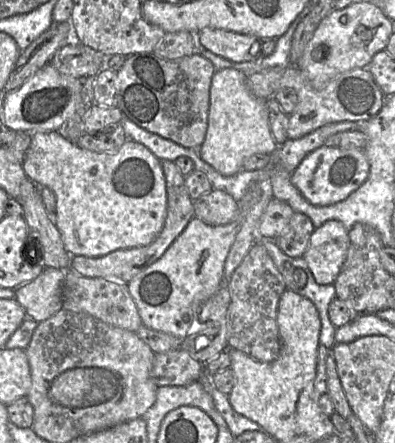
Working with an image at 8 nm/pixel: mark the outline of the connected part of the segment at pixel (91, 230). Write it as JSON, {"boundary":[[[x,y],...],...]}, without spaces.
{"boundary":[[[55,130],[50,132],[35,132],[31,134],[31,143],[26,151],[22,166],[27,178],[39,187],[47,187],[51,189],[55,194],[56,208],[52,218],[61,234],[65,249],[69,254],[86,257],[101,257],[115,250],[148,245],[153,242],[161,232],[167,216],[166,180],[161,163],[162,161],[158,159],[146,146],[129,138],[115,153],[94,152],[78,147],[65,136],[63,130]]]}

